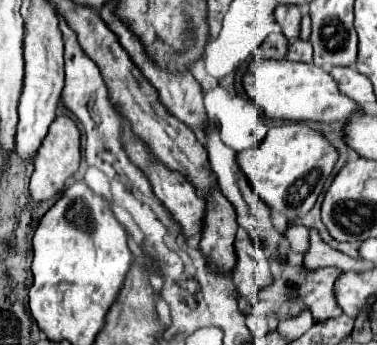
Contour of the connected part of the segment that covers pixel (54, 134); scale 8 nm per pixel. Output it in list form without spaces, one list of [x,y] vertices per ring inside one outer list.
[[[58,115],[50,125],[46,139],[42,141],[42,147],[38,149],[38,155],[34,159],[34,173],[30,177],[32,201],[40,203],[62,191],[66,179],[70,179],[78,171],[78,163],[80,163],[80,129],[70,117]]]

